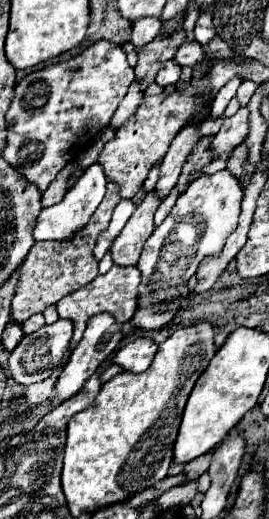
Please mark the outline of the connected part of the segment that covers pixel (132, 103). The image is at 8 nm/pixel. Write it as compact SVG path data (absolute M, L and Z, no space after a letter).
M133 82L131 88L129 88L129 92L127 92L127 96L125 96L123 102L119 104L119 110L117 110L115 116L113 116L111 128L119 128L123 122L127 122L127 120L135 114L135 110L137 110L141 98L143 98L143 94L139 94L139 84Z

